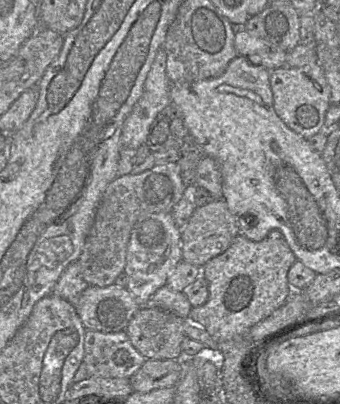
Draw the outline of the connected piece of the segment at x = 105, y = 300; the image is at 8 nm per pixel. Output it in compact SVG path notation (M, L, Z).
M112 284L107 287L88 286L73 304L86 331L113 333L125 331L129 321L141 308L127 287Z

